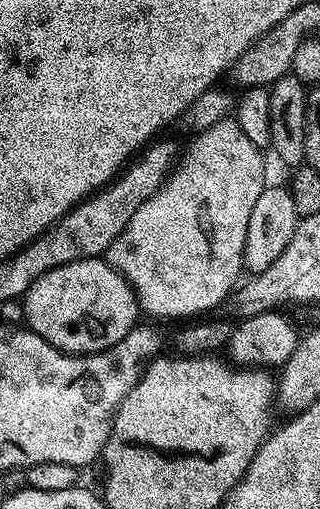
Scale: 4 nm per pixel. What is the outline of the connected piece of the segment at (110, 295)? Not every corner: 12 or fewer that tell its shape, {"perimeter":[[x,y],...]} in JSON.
{"perimeter":[[104,258],[42,274],[27,327],[65,354],[114,347],[141,315]]}

